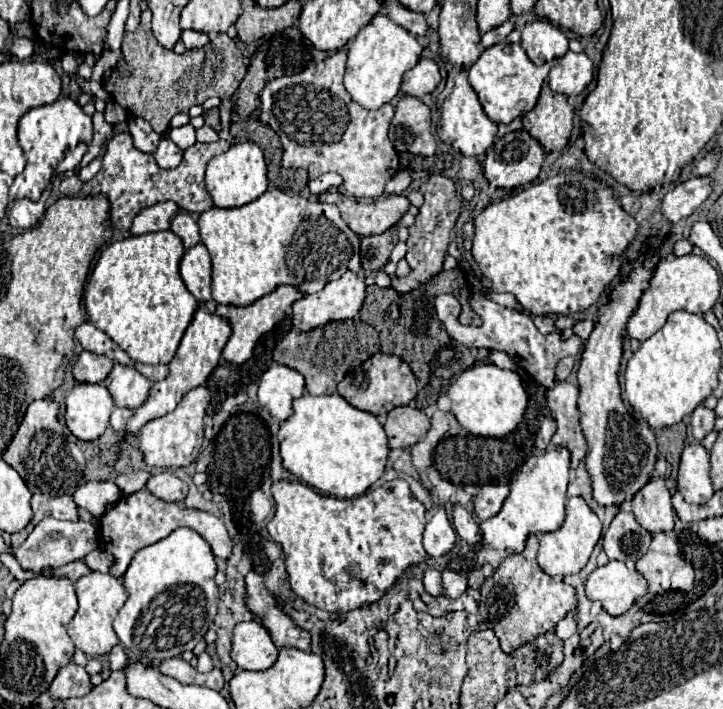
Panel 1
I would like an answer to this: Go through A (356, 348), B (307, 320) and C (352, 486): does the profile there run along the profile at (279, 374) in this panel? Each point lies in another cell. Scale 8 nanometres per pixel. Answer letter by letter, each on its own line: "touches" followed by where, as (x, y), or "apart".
A: touches (293, 369)
B: apart
C: touches (292, 407)

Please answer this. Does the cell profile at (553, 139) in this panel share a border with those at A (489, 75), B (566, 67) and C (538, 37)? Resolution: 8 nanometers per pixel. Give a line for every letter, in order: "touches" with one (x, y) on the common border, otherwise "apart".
A: touches (536, 101)
B: touches (557, 91)
C: apart

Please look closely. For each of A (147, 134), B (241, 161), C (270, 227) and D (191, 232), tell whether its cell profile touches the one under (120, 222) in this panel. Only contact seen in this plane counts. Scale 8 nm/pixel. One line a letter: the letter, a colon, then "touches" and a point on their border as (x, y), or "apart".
A: touches (137, 147)
B: touches (205, 172)
C: touches (205, 210)
D: touches (189, 212)

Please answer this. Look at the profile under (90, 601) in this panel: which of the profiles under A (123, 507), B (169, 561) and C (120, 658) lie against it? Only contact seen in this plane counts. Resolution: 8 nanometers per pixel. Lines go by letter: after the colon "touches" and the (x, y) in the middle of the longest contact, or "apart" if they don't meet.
A: touches (115, 576)
B: touches (119, 610)
C: touches (111, 649)

